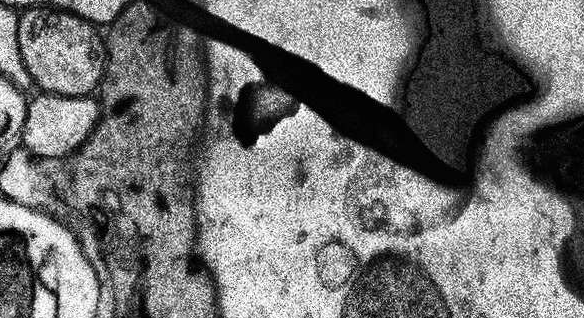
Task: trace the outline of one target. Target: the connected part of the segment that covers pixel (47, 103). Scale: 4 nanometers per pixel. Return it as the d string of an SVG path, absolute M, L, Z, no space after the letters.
M37 93L25 104L25 120L21 143L24 150L38 160L65 159L77 154L77 150L88 141L93 128L97 126L99 103L96 98L80 95L46 95Z

